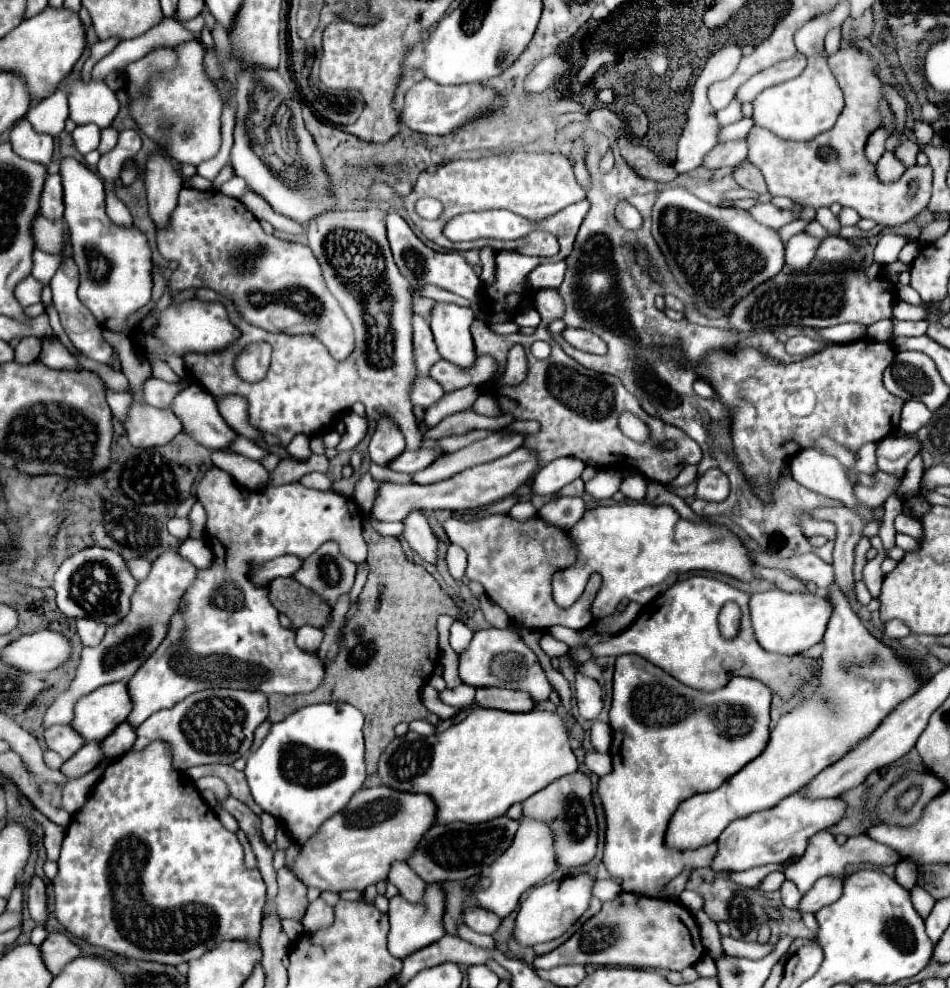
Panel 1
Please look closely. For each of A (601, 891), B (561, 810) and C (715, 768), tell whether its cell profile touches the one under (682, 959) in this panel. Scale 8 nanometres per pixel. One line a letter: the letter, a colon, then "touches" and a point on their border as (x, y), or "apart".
A: touches (613, 899)
B: apart
C: touches (642, 895)

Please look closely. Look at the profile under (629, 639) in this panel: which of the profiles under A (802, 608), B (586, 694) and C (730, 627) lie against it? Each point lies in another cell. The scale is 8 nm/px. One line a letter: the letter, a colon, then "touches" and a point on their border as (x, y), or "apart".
A: touches (756, 638)
B: apart
C: touches (739, 623)

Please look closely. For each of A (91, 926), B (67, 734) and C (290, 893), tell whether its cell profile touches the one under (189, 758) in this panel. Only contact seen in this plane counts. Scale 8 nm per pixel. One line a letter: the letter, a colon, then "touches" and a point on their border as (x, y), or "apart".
A: touches (170, 753)
B: apart
C: apart

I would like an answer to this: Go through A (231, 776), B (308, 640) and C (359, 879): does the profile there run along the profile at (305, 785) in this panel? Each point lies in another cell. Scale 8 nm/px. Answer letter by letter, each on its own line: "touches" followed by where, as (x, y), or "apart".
A: touches (250, 792)
B: apart
C: touches (332, 816)

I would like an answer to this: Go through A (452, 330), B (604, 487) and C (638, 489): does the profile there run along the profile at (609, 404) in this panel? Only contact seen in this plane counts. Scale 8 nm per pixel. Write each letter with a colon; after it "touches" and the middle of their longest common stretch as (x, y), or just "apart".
A: touches (472, 337)
B: touches (611, 468)
C: touches (644, 475)

